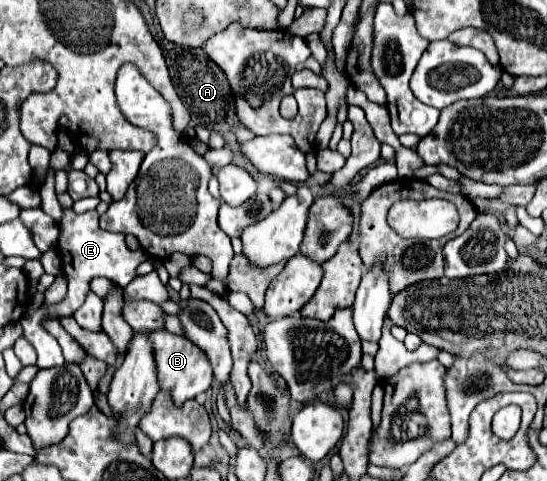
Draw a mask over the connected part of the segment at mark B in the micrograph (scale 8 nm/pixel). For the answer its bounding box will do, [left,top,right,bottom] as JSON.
[151,330,213,406]

